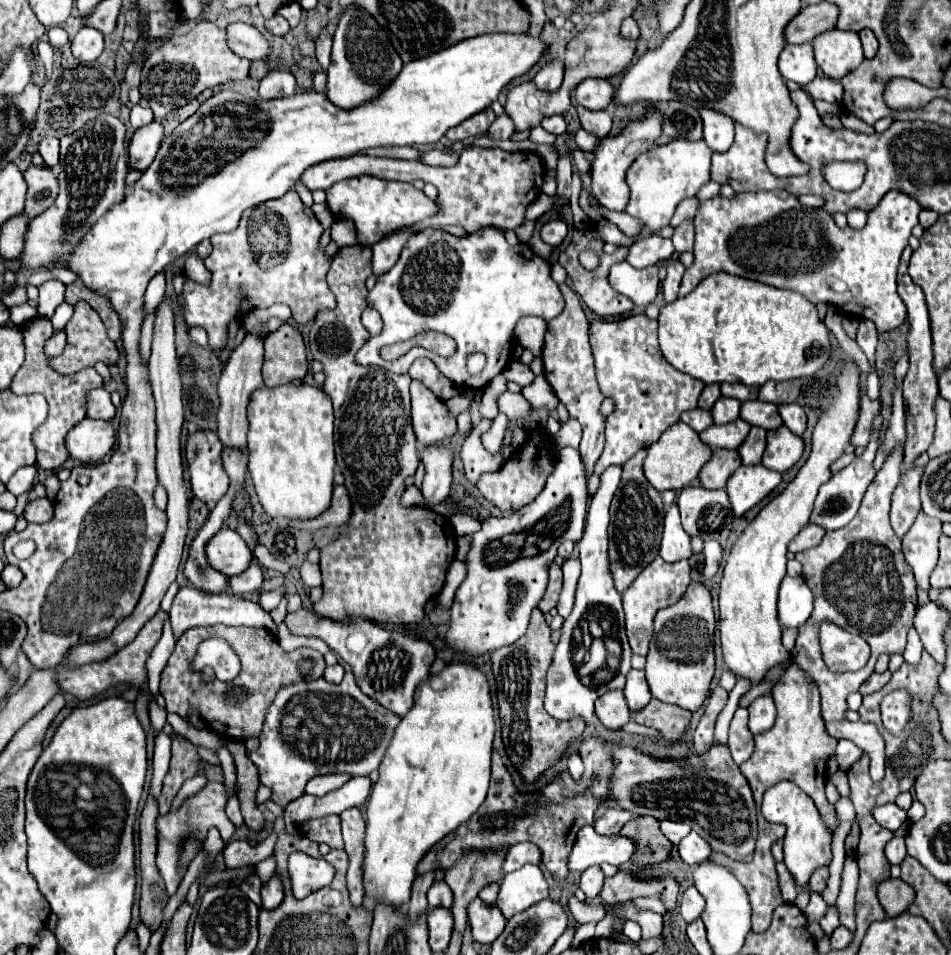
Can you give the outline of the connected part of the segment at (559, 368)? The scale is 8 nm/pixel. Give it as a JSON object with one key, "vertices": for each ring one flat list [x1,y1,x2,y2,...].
{"vertices":[[562,284,560,290,564,294,566,308,562,310,560,316,548,322,548,332,544,340,544,352,542,352,544,372,558,400,566,406,570,416,582,424,584,436,578,450,582,456,582,464,586,468,586,476,592,476,594,464,598,462,598,456,602,454,604,448,604,416,600,414,600,402,604,400,604,396,600,394,596,374,594,374,594,360,592,360,589,342,589,321,580,304,580,298,566,284]]}

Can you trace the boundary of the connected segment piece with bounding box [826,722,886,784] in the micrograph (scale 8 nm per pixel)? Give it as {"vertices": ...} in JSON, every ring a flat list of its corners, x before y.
{"vertices":[[832,722,826,724,826,730,834,738,846,738,852,740,856,746,860,746,870,756,870,776,878,784,884,776,884,750,886,742,880,736,876,724,870,722]]}

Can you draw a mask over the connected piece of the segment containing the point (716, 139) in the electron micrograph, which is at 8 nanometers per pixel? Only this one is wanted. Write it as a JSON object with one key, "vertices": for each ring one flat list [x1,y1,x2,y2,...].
{"vertices":[[700,108,704,120,704,142,712,152,726,152,734,142,734,122,710,108]]}

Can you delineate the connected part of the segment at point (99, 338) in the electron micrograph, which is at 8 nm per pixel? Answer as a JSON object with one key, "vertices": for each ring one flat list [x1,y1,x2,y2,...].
{"vertices":[[78,302,76,304,74,316,66,324,66,336,68,336,68,344,66,344,64,352,60,356,56,356,56,358,48,358,48,364,56,372,60,372,64,376,80,372,82,368,90,368,96,362,106,362,108,366,114,366,120,360,118,346,114,342,110,342,110,338,106,336,106,330,104,330,104,324,102,324,100,316,86,302]]}

